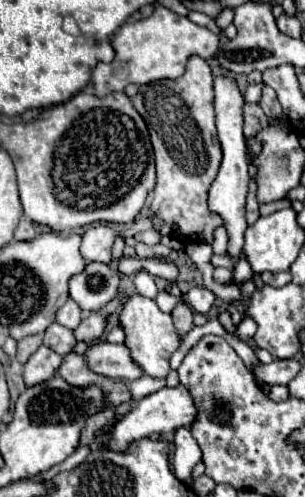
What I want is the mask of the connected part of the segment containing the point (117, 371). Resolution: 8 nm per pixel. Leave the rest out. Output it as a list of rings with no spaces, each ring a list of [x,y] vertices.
[[[97,343],[93,347],[87,347],[83,353],[87,367],[103,377],[109,379],[139,379],[143,371],[139,365],[131,359],[129,349],[125,345],[113,345],[113,343]]]

